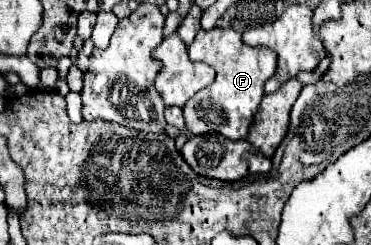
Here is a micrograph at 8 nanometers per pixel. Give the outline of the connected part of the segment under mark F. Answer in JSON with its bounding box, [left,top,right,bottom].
[185,28,277,140]

